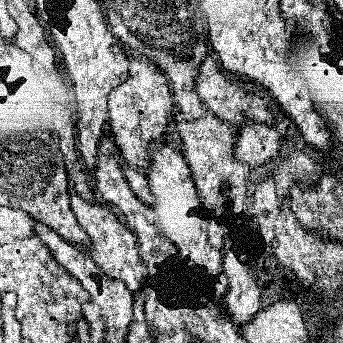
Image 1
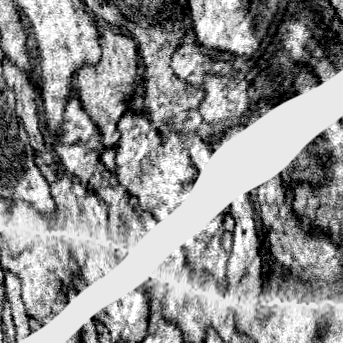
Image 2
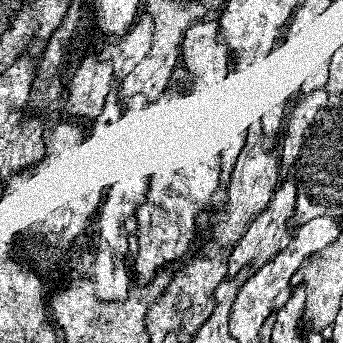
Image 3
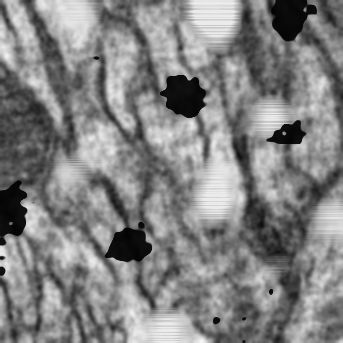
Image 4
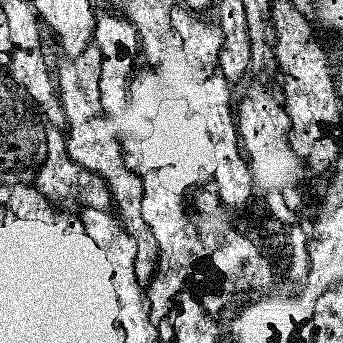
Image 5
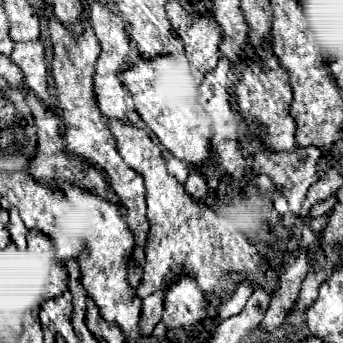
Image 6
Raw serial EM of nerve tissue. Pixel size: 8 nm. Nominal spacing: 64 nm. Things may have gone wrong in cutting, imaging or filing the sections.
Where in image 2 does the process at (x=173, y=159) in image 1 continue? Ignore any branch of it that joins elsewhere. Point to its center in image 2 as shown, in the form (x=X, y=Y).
(x=157, y=171)

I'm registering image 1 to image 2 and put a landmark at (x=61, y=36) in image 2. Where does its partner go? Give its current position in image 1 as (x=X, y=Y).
(x=87, y=59)

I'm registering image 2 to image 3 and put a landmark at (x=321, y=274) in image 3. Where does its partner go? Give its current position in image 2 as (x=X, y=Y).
(x=36, y=249)

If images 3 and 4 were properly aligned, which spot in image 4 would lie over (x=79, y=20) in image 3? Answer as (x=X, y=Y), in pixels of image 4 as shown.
(x=260, y=25)

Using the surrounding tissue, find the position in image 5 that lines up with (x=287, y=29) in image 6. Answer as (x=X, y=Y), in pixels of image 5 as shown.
(x=278, y=16)

